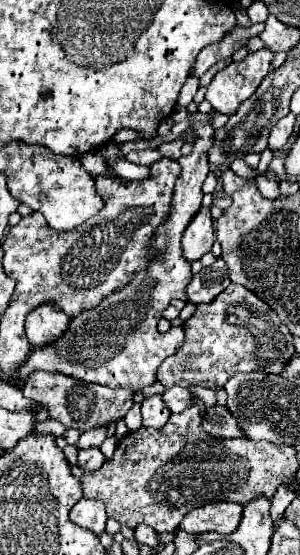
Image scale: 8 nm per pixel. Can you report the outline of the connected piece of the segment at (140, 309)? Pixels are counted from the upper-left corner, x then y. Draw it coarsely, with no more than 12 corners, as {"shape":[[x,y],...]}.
{"shape":[[192,120],[154,256],[124,290],[32,348],[32,372],[144,390],[184,342],[156,330],[192,280],[180,238],[200,210],[214,128]]}

